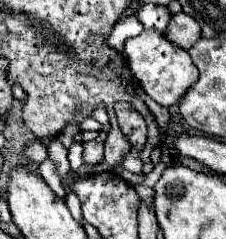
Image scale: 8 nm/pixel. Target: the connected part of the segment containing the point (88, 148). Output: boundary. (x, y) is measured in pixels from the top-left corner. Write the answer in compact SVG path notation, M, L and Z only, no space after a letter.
M91 140L83 144L83 162L85 164L101 164L103 162L103 142Z

